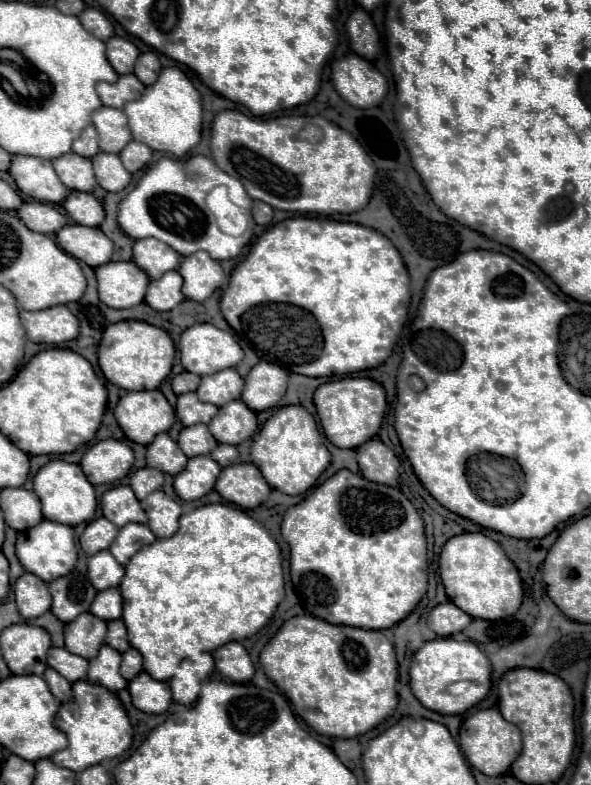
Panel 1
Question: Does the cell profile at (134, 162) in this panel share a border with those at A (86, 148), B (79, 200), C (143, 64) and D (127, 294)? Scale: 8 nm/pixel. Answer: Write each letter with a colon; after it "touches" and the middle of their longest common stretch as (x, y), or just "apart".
A: apart
B: apart
C: apart
D: apart

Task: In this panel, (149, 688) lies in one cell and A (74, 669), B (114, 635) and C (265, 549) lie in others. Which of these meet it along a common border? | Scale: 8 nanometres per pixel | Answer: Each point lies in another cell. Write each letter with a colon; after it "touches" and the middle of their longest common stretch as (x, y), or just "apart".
A: apart
B: apart
C: touches (156, 678)

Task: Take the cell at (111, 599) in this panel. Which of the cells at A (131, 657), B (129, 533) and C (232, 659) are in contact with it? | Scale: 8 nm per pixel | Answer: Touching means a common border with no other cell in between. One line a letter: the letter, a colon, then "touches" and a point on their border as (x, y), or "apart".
A: apart
B: apart
C: apart

